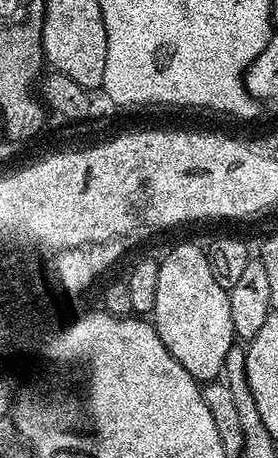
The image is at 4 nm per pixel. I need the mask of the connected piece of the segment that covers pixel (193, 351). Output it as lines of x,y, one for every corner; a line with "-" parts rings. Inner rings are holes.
179,243
167,255
167,260
162,260
159,281
159,298
153,312
153,318
159,324
161,333
165,337
165,341
169,341
169,349
173,349
173,353
177,353
177,357
181,357
181,361
185,361
185,365
189,365
189,369
193,369
193,373
205,385
215,385
223,378
223,370
225,369
225,349
229,345
232,335
235,334
235,326
233,325
233,305
231,304
231,296
225,289
221,289
221,285
217,285
217,276
213,274
213,261
211,260
211,252
206,246
202,247
199,243

